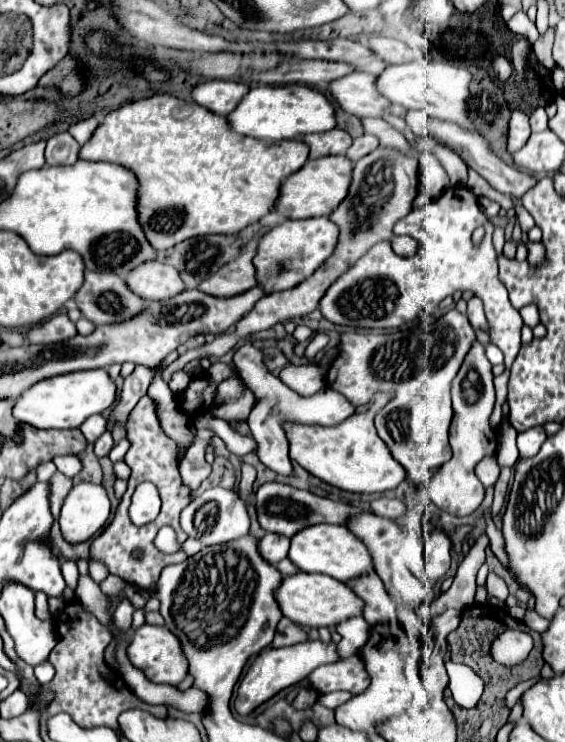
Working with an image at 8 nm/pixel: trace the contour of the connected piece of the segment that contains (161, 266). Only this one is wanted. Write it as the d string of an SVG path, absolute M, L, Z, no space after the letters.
M156 259L134 267L134 271L124 277L124 281L130 291L146 301L168 299L168 295L178 295L178 291L186 289L182 279L178 279L178 271Z

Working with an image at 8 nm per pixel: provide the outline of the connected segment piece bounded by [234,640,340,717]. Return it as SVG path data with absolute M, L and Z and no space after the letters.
M309 640L306 643L298 643L298 645L290 645L290 647L282 647L280 651L270 651L270 653L260 653L250 669L246 671L244 679L240 681L240 689L238 689L238 697L234 701L236 711L246 717L248 713L252 713L258 705L266 703L268 699L272 699L276 693L280 693L282 689L300 683L302 679L306 679L316 667L326 665L326 663L336 663L340 661L340 655L336 652L336 644L324 643L321 640Z

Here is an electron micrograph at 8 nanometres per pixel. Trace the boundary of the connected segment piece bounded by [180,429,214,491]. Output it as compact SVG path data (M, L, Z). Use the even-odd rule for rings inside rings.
M198 429L196 437L194 437L194 443L190 445L190 449L186 451L184 459L180 461L182 481L192 491L196 491L198 485L210 475L210 465L206 463L204 453L206 453L206 447L210 445L212 437L214 437L214 433L210 429Z

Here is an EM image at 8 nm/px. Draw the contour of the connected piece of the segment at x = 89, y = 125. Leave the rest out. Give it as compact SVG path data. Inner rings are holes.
M88 117L88 119L82 119L77 124L70 126L68 131L74 137L74 139L82 146L98 127L99 122L94 117Z

